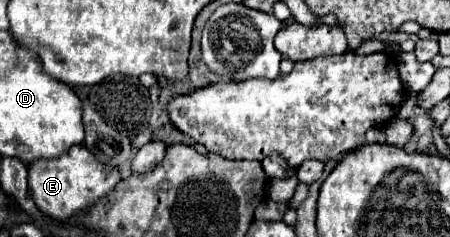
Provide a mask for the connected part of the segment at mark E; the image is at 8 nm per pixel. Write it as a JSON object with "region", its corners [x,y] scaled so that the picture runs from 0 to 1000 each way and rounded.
{"region":[[[160,612],[160,629],[133,662],[62,688],[67,831],[98,907],[129,932],[147,932],[151,916],[164,916],[169,899],[196,882],[209,848],[236,831],[262,764],[267,764],[262,713],[213,679],[187,612]]]}

